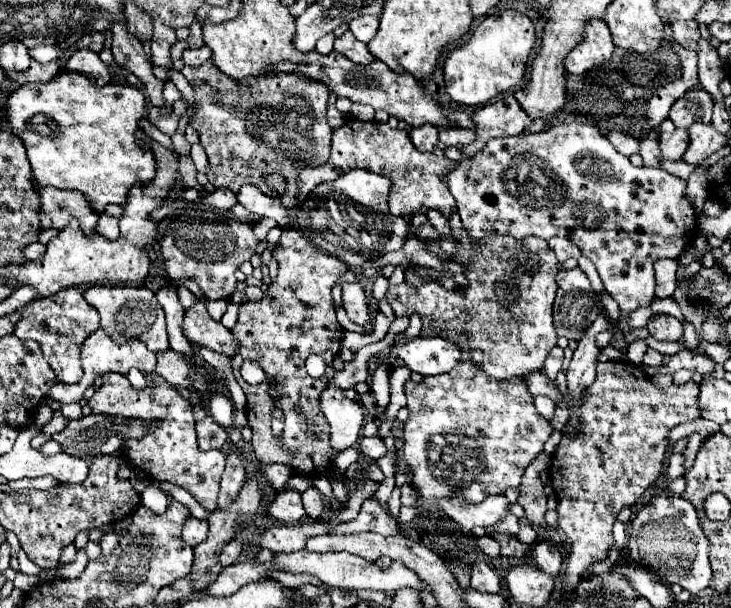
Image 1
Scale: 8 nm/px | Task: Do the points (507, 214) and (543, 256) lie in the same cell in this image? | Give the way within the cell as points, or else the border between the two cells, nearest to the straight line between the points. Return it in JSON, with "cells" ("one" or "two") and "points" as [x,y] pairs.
{"cells":"two","points":[[478,242],[478,240],[496,232],[506,236],[513,236],[518,240],[523,240],[528,236],[541,237],[541,239],[547,240]]}

